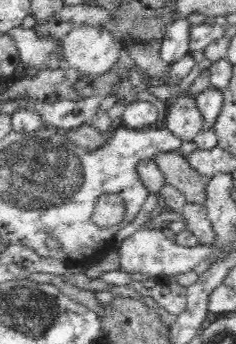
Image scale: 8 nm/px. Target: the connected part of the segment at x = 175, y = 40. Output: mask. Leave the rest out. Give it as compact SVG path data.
M187 17L176 18L170 23L167 34L158 46L163 62L172 64L190 53L191 28L193 24Z

